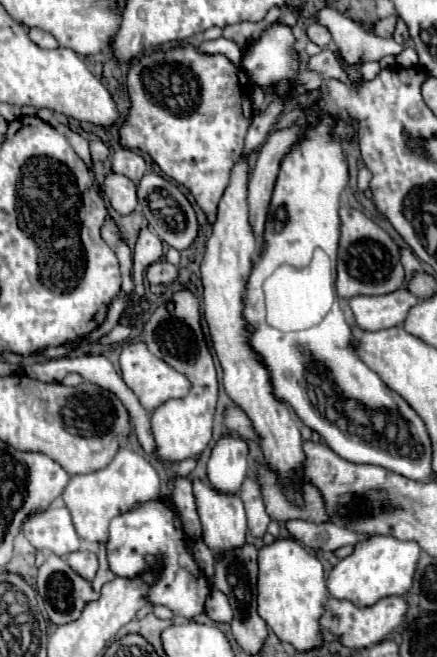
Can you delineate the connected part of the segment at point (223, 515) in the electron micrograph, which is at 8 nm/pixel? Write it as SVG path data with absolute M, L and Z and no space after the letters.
M196 477L192 479L192 489L194 489L194 499L198 507L198 515L202 521L202 537L210 549L222 553L222 549L234 549L238 545L246 543L246 515L244 515L244 505L238 493L220 493L216 491L208 479Z

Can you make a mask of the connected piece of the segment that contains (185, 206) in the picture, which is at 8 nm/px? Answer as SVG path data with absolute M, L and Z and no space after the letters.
M146 173L142 177L142 181L138 183L138 199L144 209L144 217L148 219L148 227L164 243L168 243L170 247L174 247L178 251L184 251L194 243L194 239L198 237L196 213L194 213L190 201L174 185L170 185L164 177L160 177L156 173Z

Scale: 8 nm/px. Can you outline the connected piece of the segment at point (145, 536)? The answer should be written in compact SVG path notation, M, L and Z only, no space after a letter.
M154 499L148 503L140 503L112 519L110 539L106 543L108 563L118 577L138 577L148 571L146 555L162 559L162 565L156 571L158 579L152 583L148 593L148 601L152 605L168 607L176 617L194 619L196 615L204 613L204 603L210 595L210 583L188 551L188 541L190 539L176 509L164 499Z

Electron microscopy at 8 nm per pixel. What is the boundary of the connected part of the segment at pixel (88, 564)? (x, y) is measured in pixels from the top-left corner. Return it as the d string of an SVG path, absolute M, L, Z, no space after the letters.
M74 551L66 557L66 561L78 575L86 577L88 581L92 581L98 571L98 559L92 551Z

